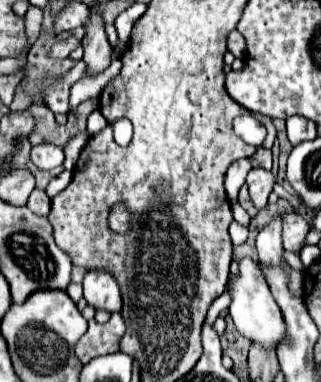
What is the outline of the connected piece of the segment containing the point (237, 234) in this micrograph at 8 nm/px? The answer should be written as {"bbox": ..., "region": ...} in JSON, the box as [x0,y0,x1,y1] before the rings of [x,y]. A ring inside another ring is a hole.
{"bbox":[229,220,249,244],"region":[[[233,220],[233,222],[231,222],[231,226],[229,226],[229,234],[231,234],[233,244],[243,244],[243,242],[247,240],[249,228],[247,228],[247,226],[241,226],[241,224],[237,224],[237,222]]]}

